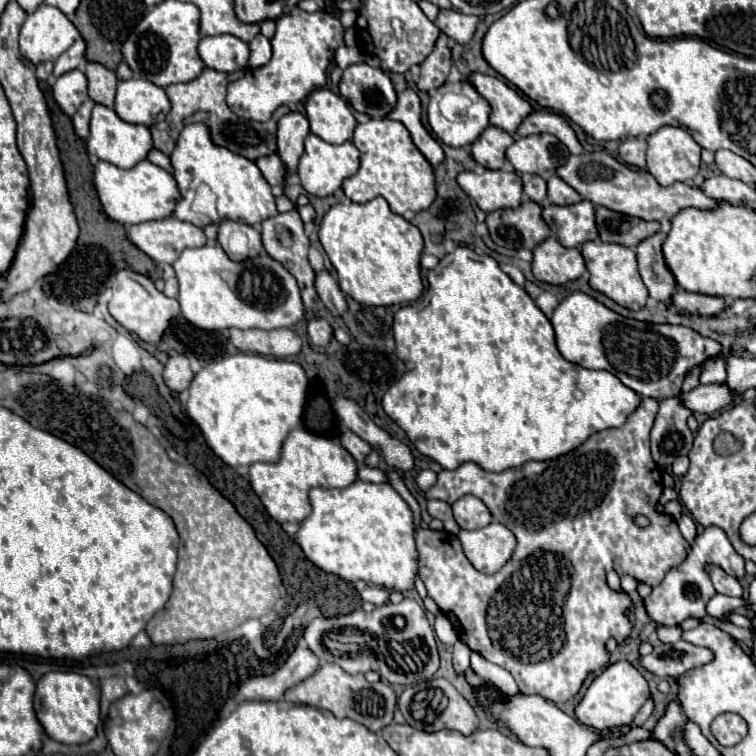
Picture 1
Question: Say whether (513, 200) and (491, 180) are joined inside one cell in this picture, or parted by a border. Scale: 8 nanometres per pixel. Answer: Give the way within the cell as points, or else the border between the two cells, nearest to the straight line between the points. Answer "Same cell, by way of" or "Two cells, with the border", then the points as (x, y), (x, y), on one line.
Same cell, by way of (503, 201)

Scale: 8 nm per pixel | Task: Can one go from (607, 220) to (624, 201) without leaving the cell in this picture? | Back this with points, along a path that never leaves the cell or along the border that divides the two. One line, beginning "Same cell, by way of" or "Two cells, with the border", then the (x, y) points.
Two cells, with the border (595, 206), (607, 207), (612, 211), (617, 211), (618, 213), (629, 215), (632, 217), (637, 217), (640, 219), (645, 219), (646, 221), (660, 222)

